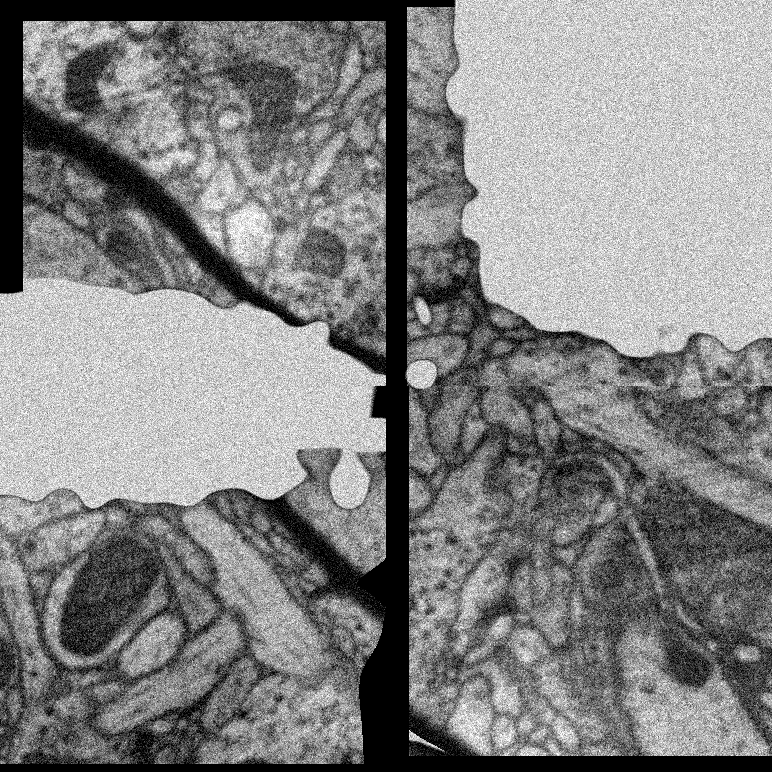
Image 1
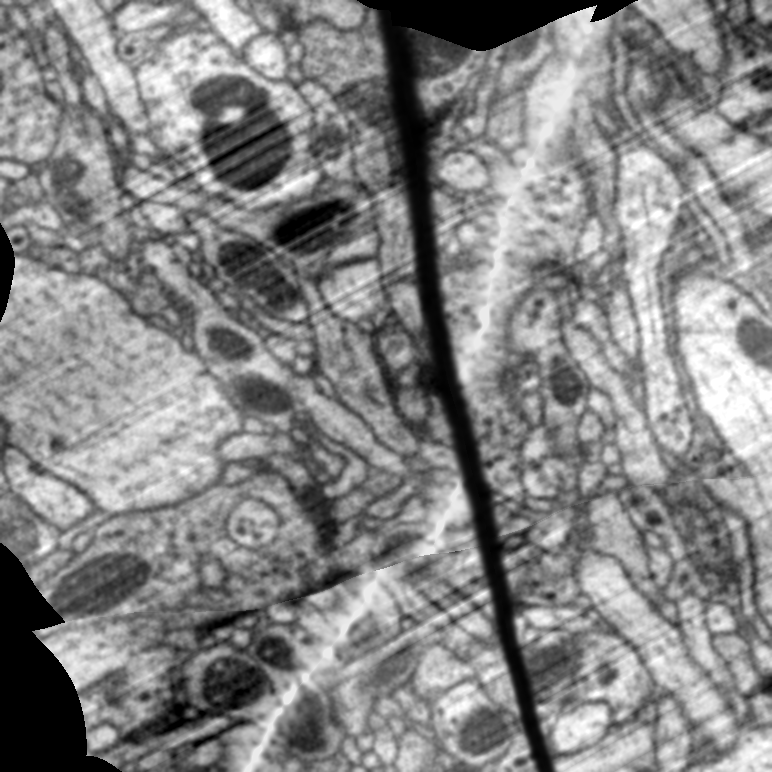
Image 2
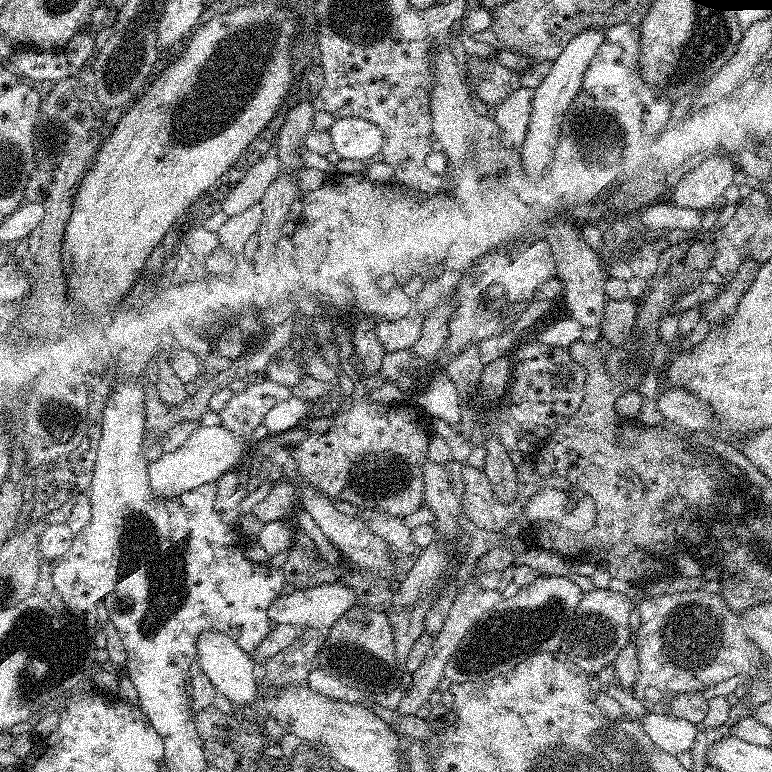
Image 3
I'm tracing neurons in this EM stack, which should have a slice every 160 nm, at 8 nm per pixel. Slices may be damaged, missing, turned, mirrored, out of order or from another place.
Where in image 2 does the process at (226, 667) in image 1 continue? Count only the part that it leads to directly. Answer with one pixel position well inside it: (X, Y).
(630, 751)

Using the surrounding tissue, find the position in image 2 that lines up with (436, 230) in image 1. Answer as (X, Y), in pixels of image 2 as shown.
(137, 660)

